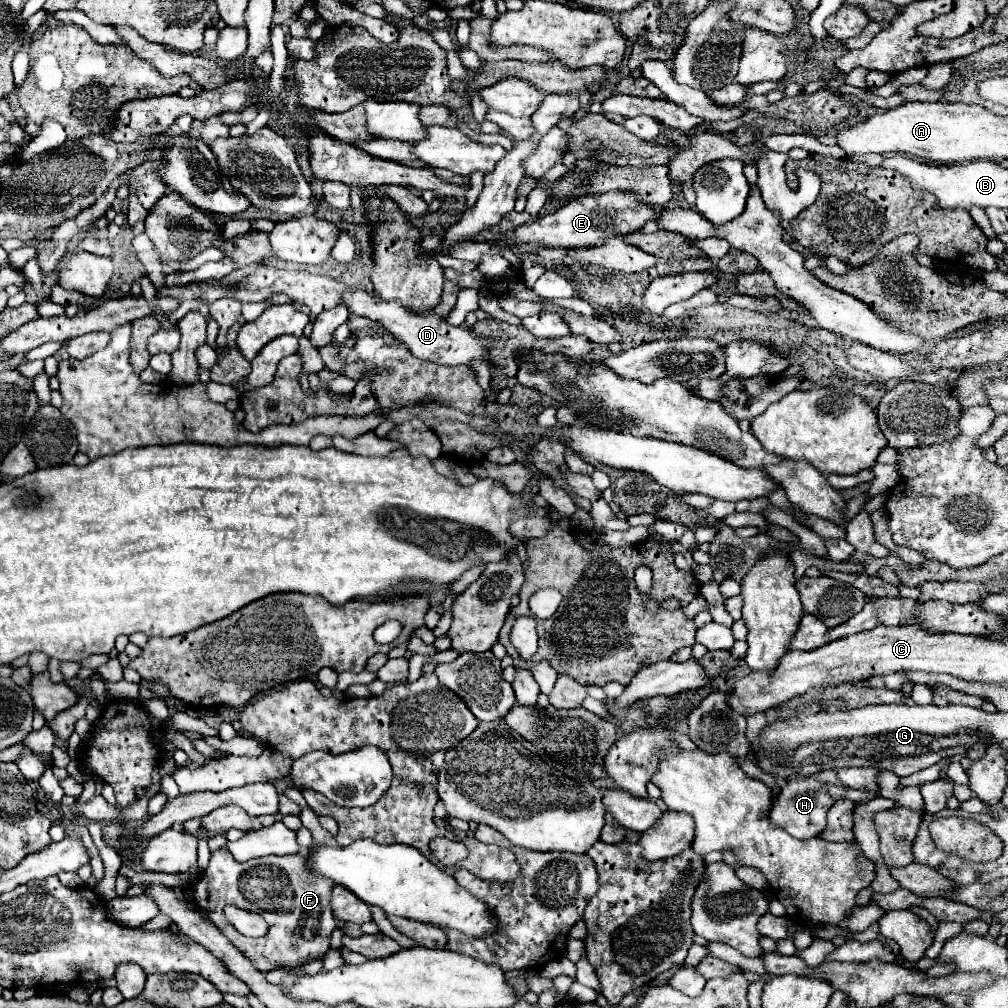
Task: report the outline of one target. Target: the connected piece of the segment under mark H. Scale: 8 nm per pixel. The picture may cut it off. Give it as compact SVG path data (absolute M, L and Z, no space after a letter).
M814 776L800 778L800 780L790 780L780 790L780 796L776 798L776 802L772 806L772 812L770 812L770 820L772 820L772 824L784 828L794 838L814 838L824 830L826 814L828 814L832 804L834 804L834 798L828 794L828 784L826 782L820 782Z

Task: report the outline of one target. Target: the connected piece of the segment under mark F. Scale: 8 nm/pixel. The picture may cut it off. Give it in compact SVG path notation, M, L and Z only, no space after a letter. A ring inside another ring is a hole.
M220 848L216 852L212 852L210 858L210 866L202 872L200 880L196 882L196 904L210 916L210 920L214 920L216 928L220 928L220 932L260 970L260 972L268 972L280 966L300 966L318 958L324 958L326 950L330 948L330 934L336 928L336 920L332 916L332 908L330 908L330 896L332 896L332 888L334 882L322 874L316 874L310 866L308 860L300 854L290 854L290 856L264 856L264 858L252 858L246 862L238 862L234 860L234 856L226 850ZM224 906L238 906L238 908L246 908L252 910L256 914L260 914L268 924L270 924L270 932L264 938L248 938L242 936L240 932L236 932L232 928L232 924L224 918Z

